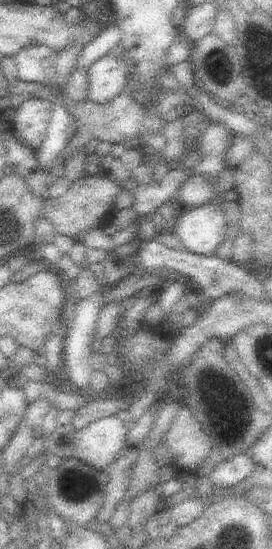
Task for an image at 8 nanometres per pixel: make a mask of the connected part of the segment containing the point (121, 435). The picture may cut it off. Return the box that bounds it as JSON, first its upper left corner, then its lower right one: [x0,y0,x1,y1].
[75,415,129,472]

